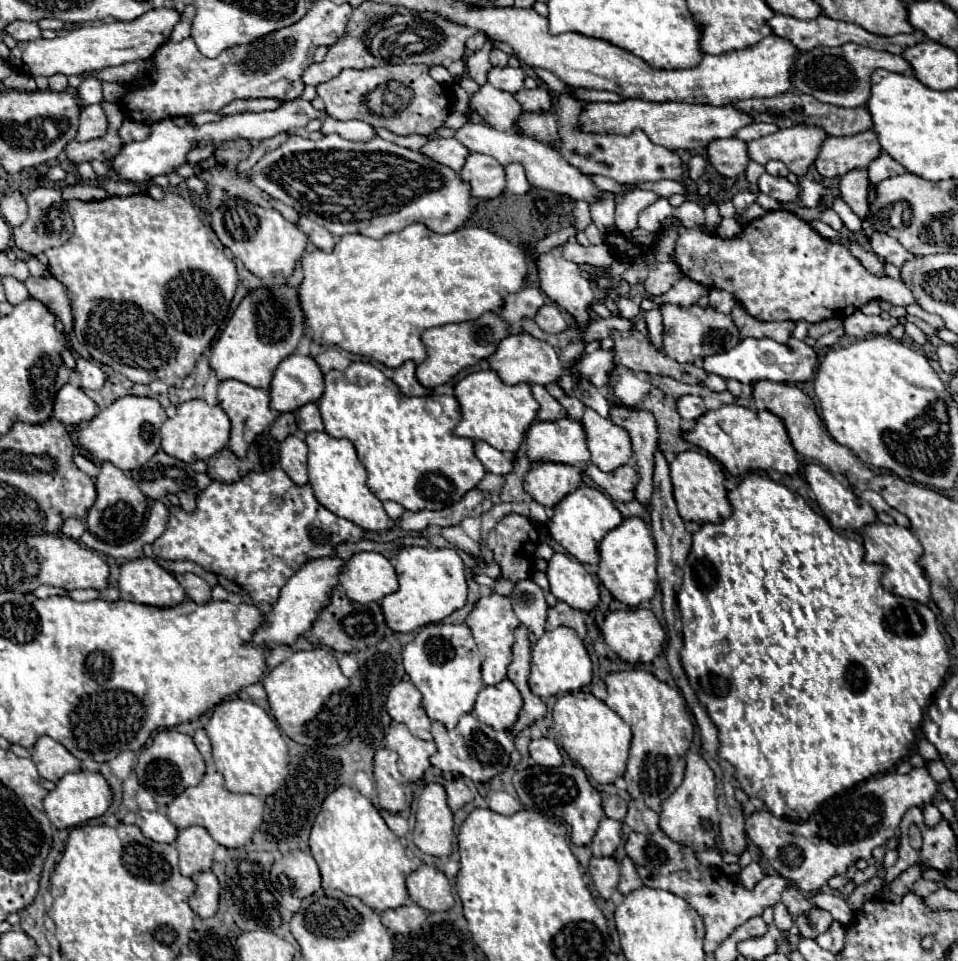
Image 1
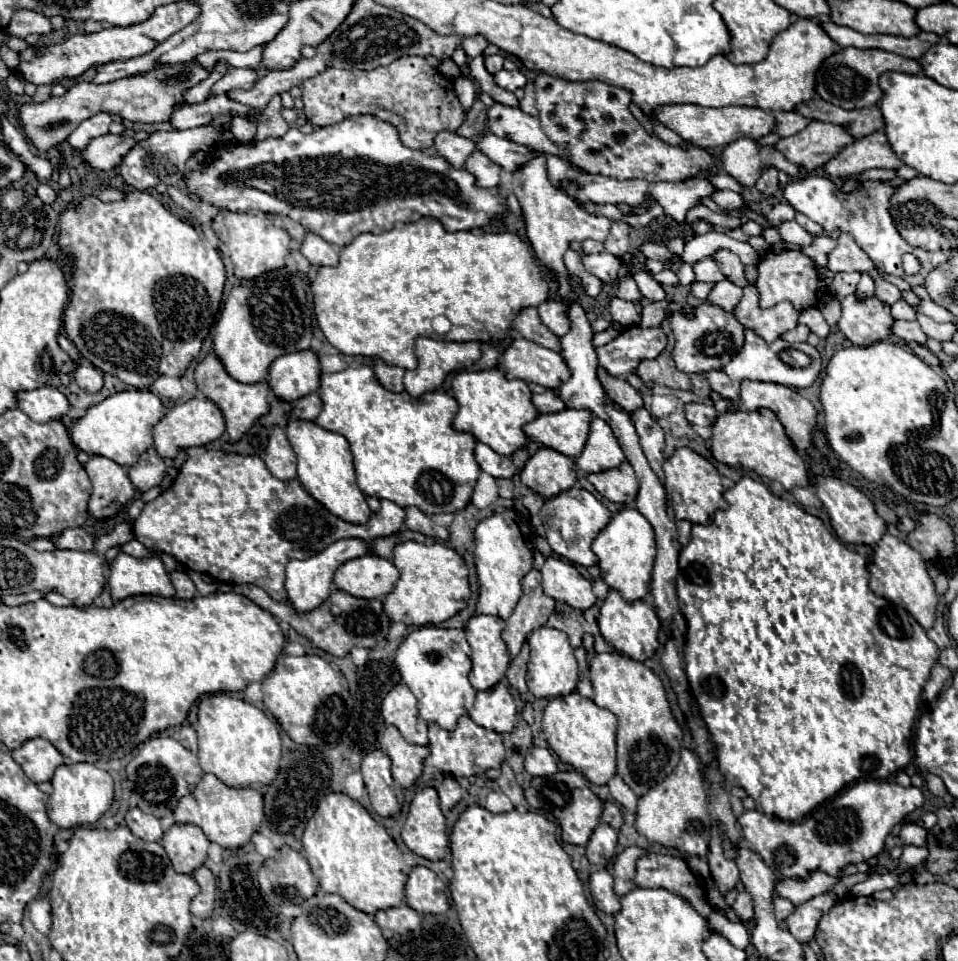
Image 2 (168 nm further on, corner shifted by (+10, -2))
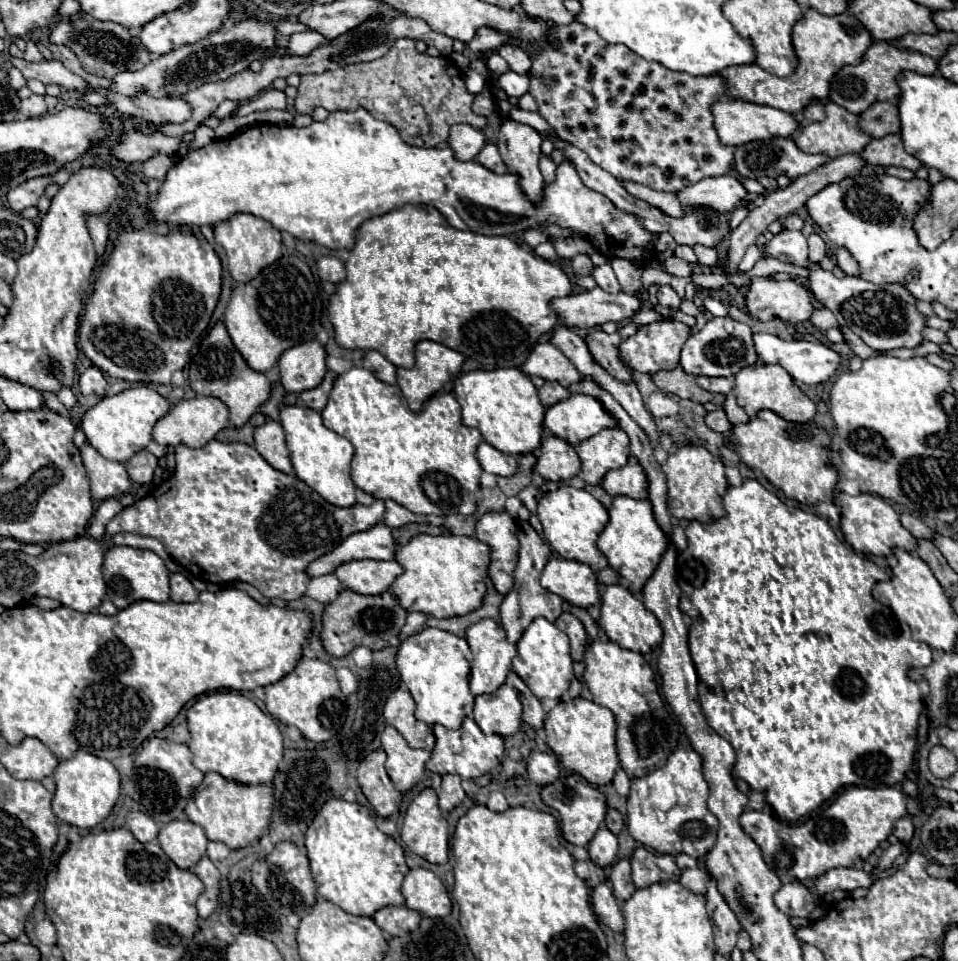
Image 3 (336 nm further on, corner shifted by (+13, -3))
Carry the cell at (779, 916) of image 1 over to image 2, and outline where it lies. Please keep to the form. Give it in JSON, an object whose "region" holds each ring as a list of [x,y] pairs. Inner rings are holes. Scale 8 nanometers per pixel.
{"region":[[[775,896],[773,898],[773,910],[775,910],[775,920],[783,922],[793,912],[793,904],[789,900],[783,900],[783,898]]]}

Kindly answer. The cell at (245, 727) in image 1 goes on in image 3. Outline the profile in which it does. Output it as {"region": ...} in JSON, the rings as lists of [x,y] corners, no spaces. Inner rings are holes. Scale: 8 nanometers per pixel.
{"region":[[[228,691],[200,697],[188,709],[188,729],[192,735],[192,763],[200,771],[216,771],[230,781],[246,785],[272,783],[282,761],[282,733],[276,721],[242,693]]]}

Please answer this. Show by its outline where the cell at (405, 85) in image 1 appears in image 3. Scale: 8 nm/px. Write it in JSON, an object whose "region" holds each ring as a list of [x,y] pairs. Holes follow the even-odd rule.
{"region":[[[404,37],[404,39],[396,39],[394,47],[380,59],[338,67],[336,71],[324,71],[320,75],[304,75],[298,85],[294,107],[298,113],[306,113],[306,115],[312,115],[316,107],[324,107],[326,111],[346,111],[346,109],[364,107],[366,111],[370,111],[372,117],[382,119],[392,127],[396,127],[404,143],[414,147],[440,147],[448,141],[448,133],[454,123],[470,123],[472,127],[478,129],[486,125],[486,117],[476,115],[472,111],[472,101],[474,95],[466,89],[460,69],[448,57],[430,57],[426,53],[418,53],[414,41]]]}

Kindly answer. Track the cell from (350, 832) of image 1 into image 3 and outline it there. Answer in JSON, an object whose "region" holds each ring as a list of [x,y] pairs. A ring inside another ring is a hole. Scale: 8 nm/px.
{"region":[[[330,799],[324,803],[324,807],[314,817],[312,825],[306,831],[306,849],[308,859],[312,867],[312,877],[316,881],[318,893],[328,899],[330,903],[338,905],[350,915],[366,915],[372,917],[378,909],[388,905],[402,905],[402,879],[408,873],[404,849],[388,835],[384,835],[374,819],[370,817],[370,809],[362,807],[358,803],[348,803],[344,799]]]}

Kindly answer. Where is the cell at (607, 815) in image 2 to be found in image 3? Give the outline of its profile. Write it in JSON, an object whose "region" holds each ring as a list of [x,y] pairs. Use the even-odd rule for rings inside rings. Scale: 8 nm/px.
{"region":[[[608,809],[608,813],[606,813],[606,827],[608,827],[614,835],[618,835],[620,829],[622,829],[622,825],[624,825],[622,815],[620,815],[616,809]]]}

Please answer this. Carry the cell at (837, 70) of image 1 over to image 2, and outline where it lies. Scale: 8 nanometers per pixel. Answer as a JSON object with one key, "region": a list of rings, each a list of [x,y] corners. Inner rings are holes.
{"region":[[[843,48],[841,52],[831,54],[829,58],[823,60],[823,64],[819,66],[819,70],[815,72],[815,92],[835,104],[841,106],[845,110],[853,110],[853,108],[865,108],[871,104],[877,104],[881,98],[881,90],[877,86],[877,78],[883,72],[905,72],[905,74],[919,74],[921,66],[917,60],[911,58],[903,58],[885,50],[859,50],[859,48]]]}

